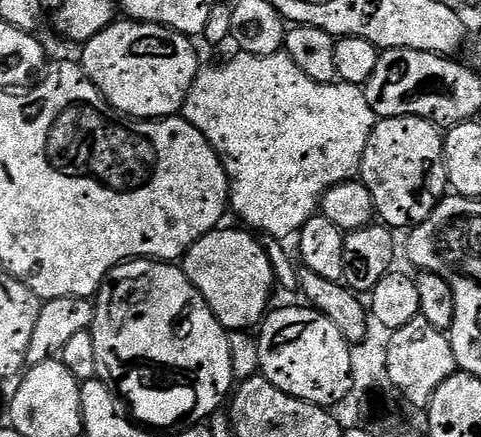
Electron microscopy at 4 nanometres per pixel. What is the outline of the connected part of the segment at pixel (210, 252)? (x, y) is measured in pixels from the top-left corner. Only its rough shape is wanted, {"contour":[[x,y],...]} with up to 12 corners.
{"contour":[[218,227],[183,268],[225,330],[265,320],[275,290],[264,244]]}

